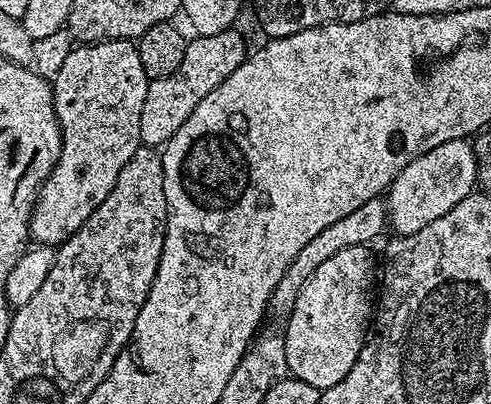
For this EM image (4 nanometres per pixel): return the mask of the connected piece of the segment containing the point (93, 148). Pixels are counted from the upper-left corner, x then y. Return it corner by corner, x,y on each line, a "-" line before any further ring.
112,38
104,42
78,44
68,52
68,60
64,60
64,64
60,67
60,72
56,72
56,76
52,80
54,107
56,108
56,116
58,117
58,127
62,133
62,147
60,148
60,156
52,168
52,172
46,178
44,185
38,189
38,198
34,202
34,211
30,217
29,237
33,241
35,239
40,245
51,246
51,248
61,246
63,242
67,242
90,219
92,212
96,212
96,208
100,208
100,204
104,204
104,200
108,196
108,192
112,192
112,188
116,184
116,180
120,176
124,164
128,164
128,160
132,160
134,153
140,149
142,140
140,136
140,112
144,109
144,96
148,96
150,83
151,79
147,78
144,68
140,64
138,47
133,41
125,38

